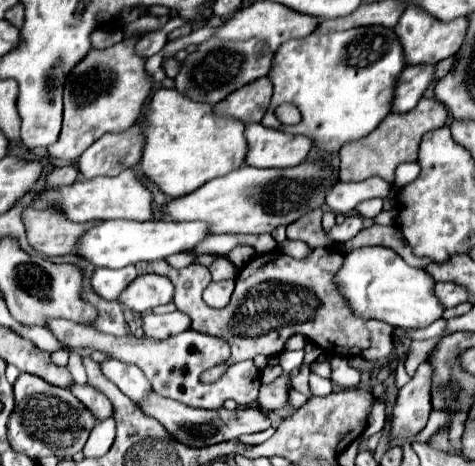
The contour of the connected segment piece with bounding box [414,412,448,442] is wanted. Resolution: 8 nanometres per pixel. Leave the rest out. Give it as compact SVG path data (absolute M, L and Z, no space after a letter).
M432 412L426 428L424 428L418 436L414 436L414 442L428 442L428 438L430 438L440 426L444 426L444 424L448 424L448 412L440 412L440 414L438 414L438 412Z

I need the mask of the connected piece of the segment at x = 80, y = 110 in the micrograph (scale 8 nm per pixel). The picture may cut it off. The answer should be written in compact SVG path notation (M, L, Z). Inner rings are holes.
M134 34L124 38L122 42L104 48L90 50L82 62L70 70L68 80L64 84L64 124L56 144L48 148L52 158L60 160L76 160L80 154L96 142L106 132L126 130L134 122L138 122L142 108L150 96L154 86L152 76L146 72L146 58L136 54L136 42L142 34Z

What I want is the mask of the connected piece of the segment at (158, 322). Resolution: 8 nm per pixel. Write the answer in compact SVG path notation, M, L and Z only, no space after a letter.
M178 310L170 314L146 314L142 328L148 338L168 338L188 330L190 318Z

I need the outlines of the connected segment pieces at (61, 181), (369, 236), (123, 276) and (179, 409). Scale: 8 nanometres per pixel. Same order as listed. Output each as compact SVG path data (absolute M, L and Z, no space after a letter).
M62 166L62 168L54 168L48 176L48 184L50 186L64 186L64 184L72 184L74 180L78 180L78 168L76 166Z
M370 226L364 228L362 234L358 234L354 240L344 244L344 252L350 252L352 248L362 248L362 246L388 246L392 250L396 250L410 266L418 266L418 268L426 268L428 264L432 264L432 258L418 258L410 246L406 246L402 232L394 226Z
M126 266L122 270L106 270L106 268L96 268L94 278L92 278L92 288L96 294L100 294L106 300L116 300L118 294L136 278L136 268Z
M152 394L146 400L142 400L138 404L146 414L154 416L156 420L160 420L160 424L182 444L186 446L194 446L194 448L202 448L202 446L212 446L218 442L226 442L226 440L236 440L242 434L254 434L254 432L262 432L266 428L270 428L270 420L266 418L264 410L258 408L236 408L236 410L202 410L202 408L192 408L186 406L182 402L174 402L170 398Z

